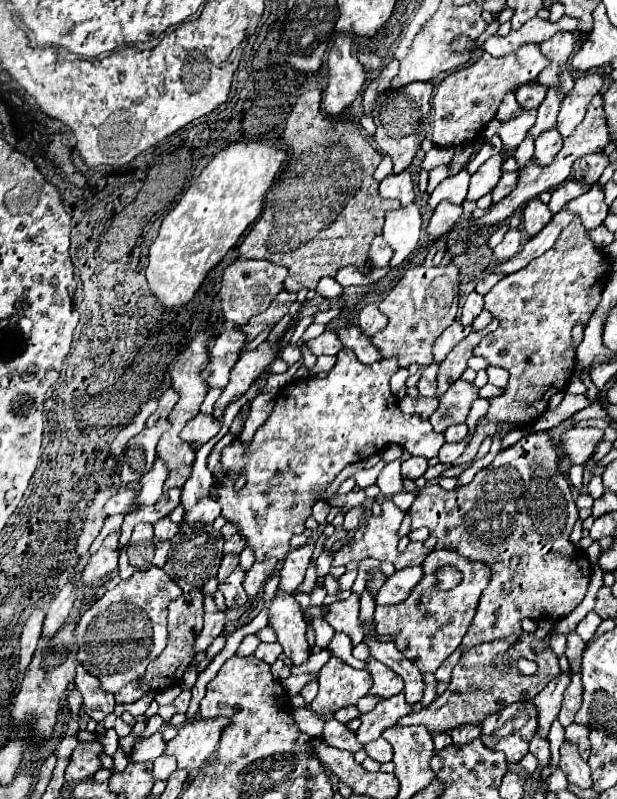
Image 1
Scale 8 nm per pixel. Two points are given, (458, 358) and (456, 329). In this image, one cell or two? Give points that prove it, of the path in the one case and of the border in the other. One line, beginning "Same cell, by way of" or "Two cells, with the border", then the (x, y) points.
Two cells, with the border (438, 362), (441, 362), (448, 355), (448, 352), (451, 352), (465, 337), (467, 337), (467, 335), (469, 335), (469, 333), (472, 333), (473, 331)

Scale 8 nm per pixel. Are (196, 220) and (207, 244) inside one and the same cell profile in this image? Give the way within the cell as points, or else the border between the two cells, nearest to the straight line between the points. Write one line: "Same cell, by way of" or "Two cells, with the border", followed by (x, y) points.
Same cell, by way of (203, 232)

